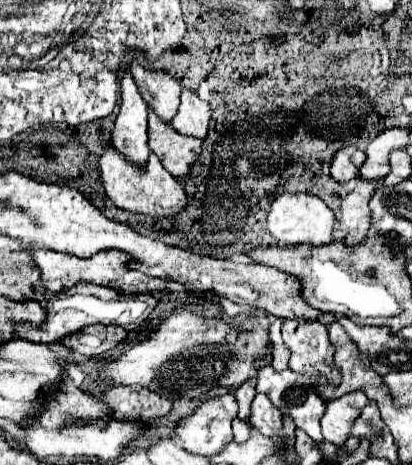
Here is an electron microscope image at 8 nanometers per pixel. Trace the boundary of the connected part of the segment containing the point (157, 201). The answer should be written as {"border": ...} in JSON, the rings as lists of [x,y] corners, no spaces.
{"border":[[[106,144],[100,154],[100,180],[108,194],[108,198],[124,210],[132,210],[136,214],[152,214],[152,216],[174,216],[184,208],[186,194],[180,186],[180,182],[164,170],[160,158],[156,154],[150,154],[148,162],[144,166],[128,162],[124,154],[120,154],[112,144]]]}

